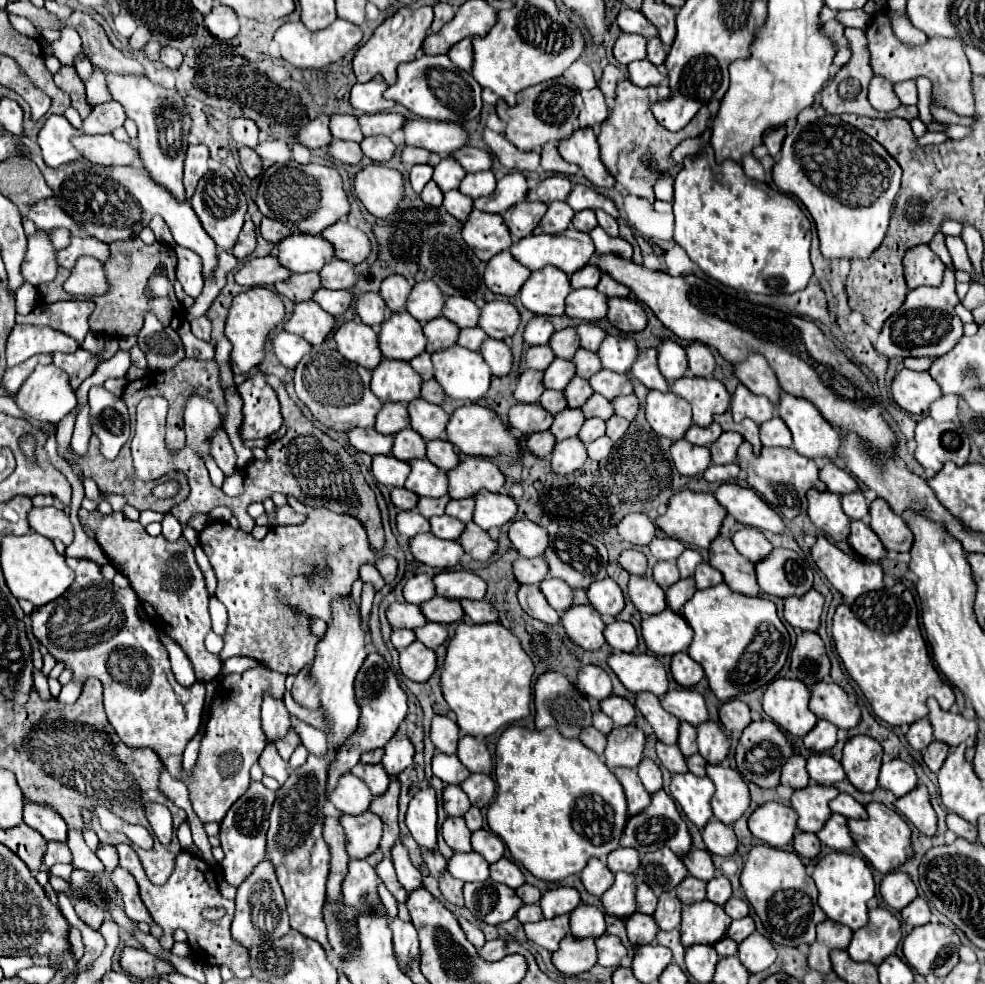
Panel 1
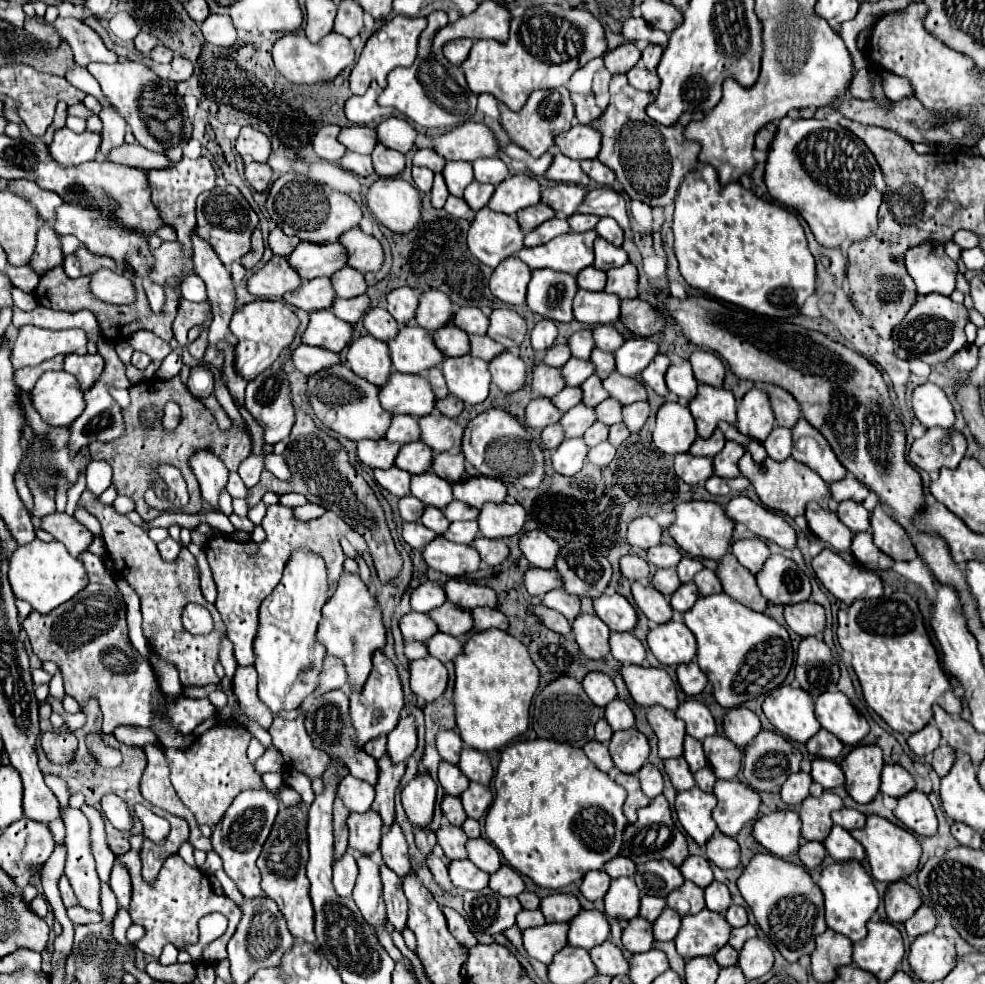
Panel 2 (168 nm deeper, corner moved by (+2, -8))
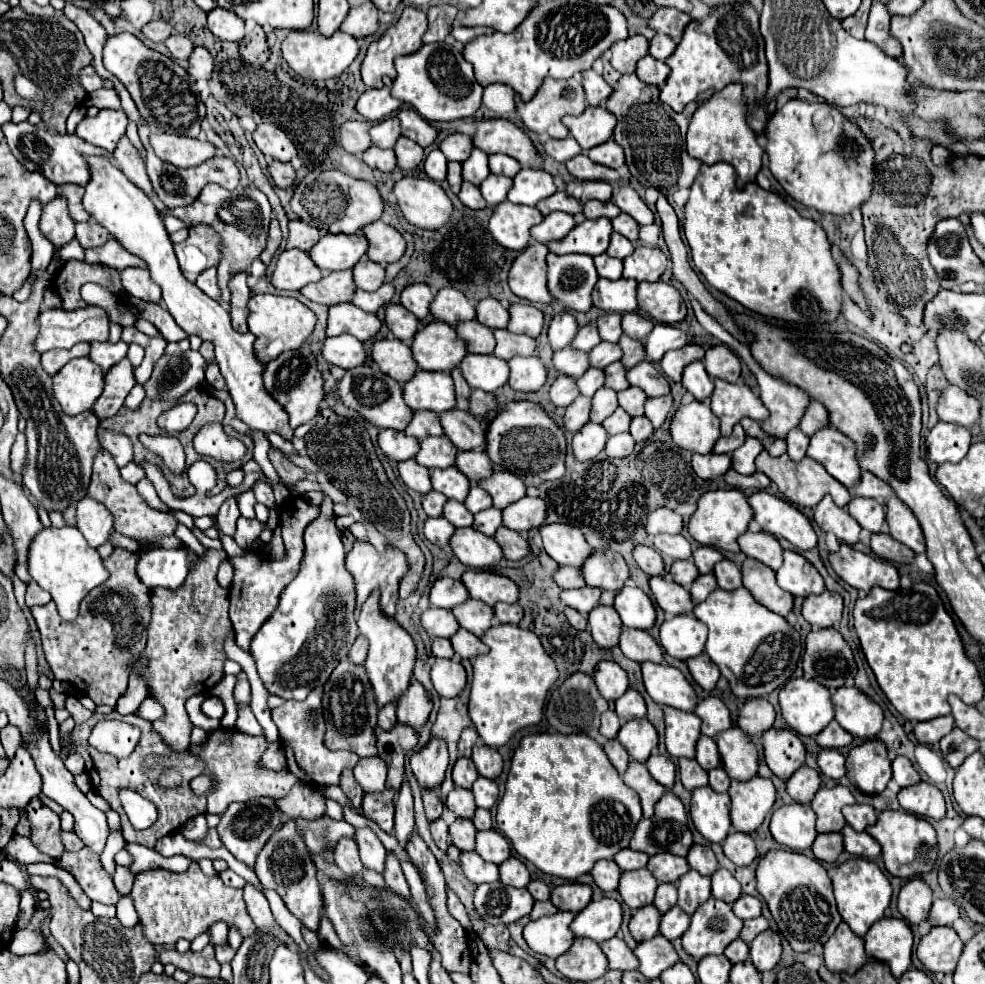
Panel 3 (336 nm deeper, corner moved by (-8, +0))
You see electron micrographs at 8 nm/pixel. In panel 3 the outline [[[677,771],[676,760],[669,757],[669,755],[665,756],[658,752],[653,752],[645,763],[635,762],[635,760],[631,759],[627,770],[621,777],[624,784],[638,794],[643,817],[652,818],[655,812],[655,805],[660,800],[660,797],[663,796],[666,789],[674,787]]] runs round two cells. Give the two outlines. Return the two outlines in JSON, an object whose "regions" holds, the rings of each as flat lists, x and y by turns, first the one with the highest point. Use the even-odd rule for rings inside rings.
{"regions":[[[653,752,645,762,652,778,667,789,672,789,677,774,676,760,658,752]],[[631,759,627,770,621,777,624,784,638,794,643,817,652,818,655,812,655,805,667,788,652,778,645,763,635,762,633,759]]]}

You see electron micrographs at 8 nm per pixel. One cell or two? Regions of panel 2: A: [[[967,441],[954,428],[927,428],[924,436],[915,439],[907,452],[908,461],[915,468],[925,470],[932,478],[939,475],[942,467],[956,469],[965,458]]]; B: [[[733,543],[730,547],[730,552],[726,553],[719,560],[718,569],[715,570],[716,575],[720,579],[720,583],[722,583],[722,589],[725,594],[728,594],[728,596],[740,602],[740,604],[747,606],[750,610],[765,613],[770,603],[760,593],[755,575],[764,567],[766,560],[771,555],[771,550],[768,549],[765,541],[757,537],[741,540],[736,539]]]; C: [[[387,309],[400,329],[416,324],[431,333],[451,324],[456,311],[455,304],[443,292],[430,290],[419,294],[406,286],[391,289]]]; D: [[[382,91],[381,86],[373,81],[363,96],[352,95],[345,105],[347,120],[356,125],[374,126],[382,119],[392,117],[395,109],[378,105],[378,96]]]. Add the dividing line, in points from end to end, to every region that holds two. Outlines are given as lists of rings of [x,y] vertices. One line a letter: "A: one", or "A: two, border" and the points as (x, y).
A: one
B: two, border (730, 551), (737, 561), (754, 575)
C: two, border (420, 294), (415, 309), (414, 323)
D: one

